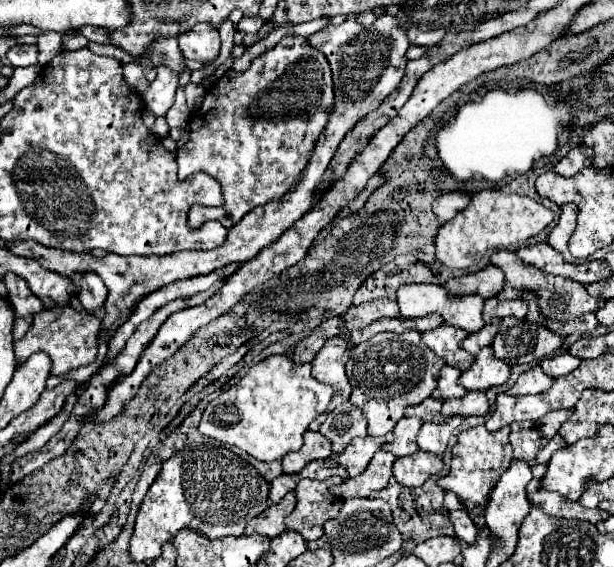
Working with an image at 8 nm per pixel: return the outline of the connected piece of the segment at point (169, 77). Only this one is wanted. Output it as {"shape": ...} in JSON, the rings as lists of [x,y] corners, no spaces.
{"shape":[[[159,65],[155,69],[157,69],[157,79],[145,91],[145,103],[147,103],[149,111],[153,111],[157,117],[161,117],[173,105],[175,89],[179,87],[179,75],[173,69],[163,67],[163,65]]]}

